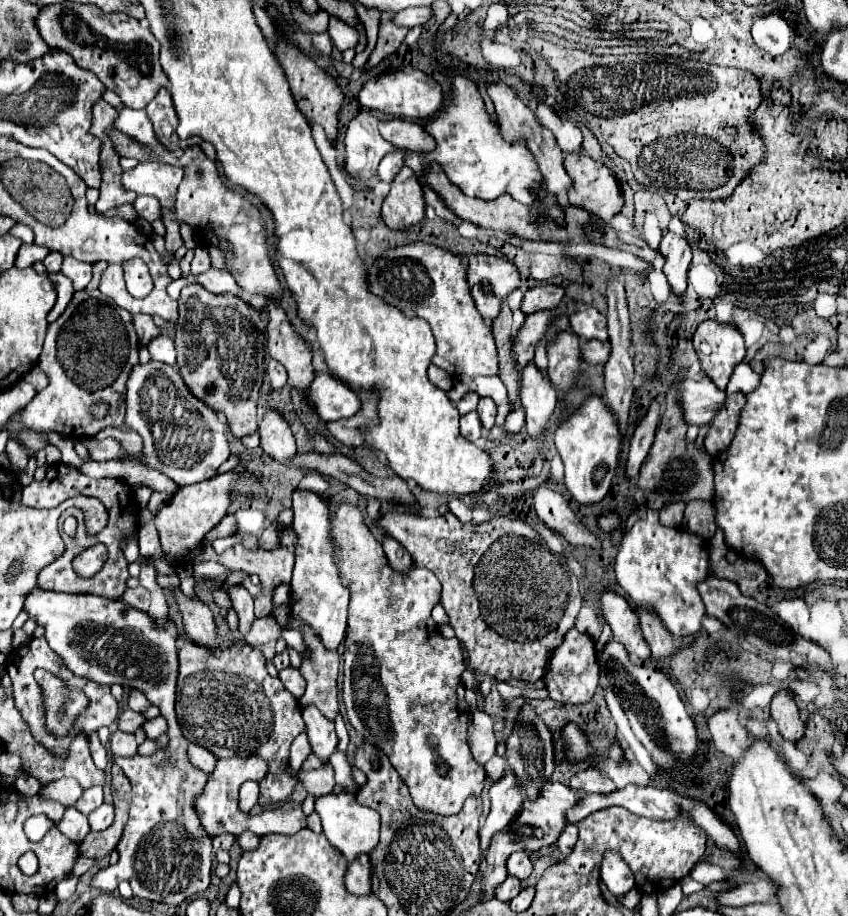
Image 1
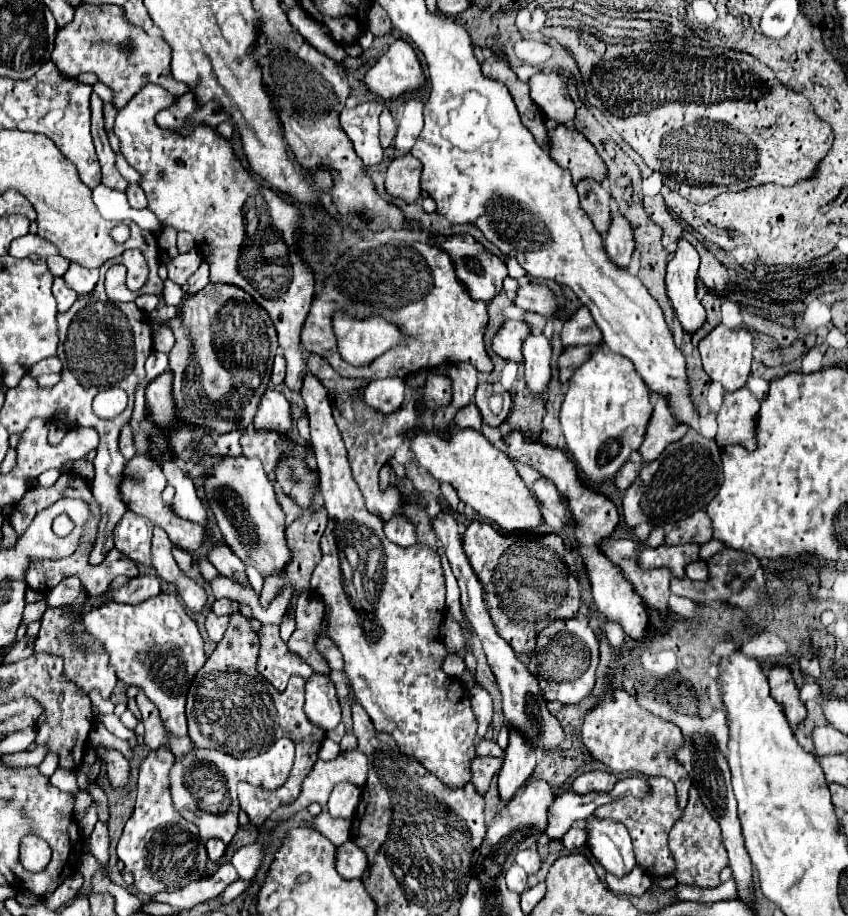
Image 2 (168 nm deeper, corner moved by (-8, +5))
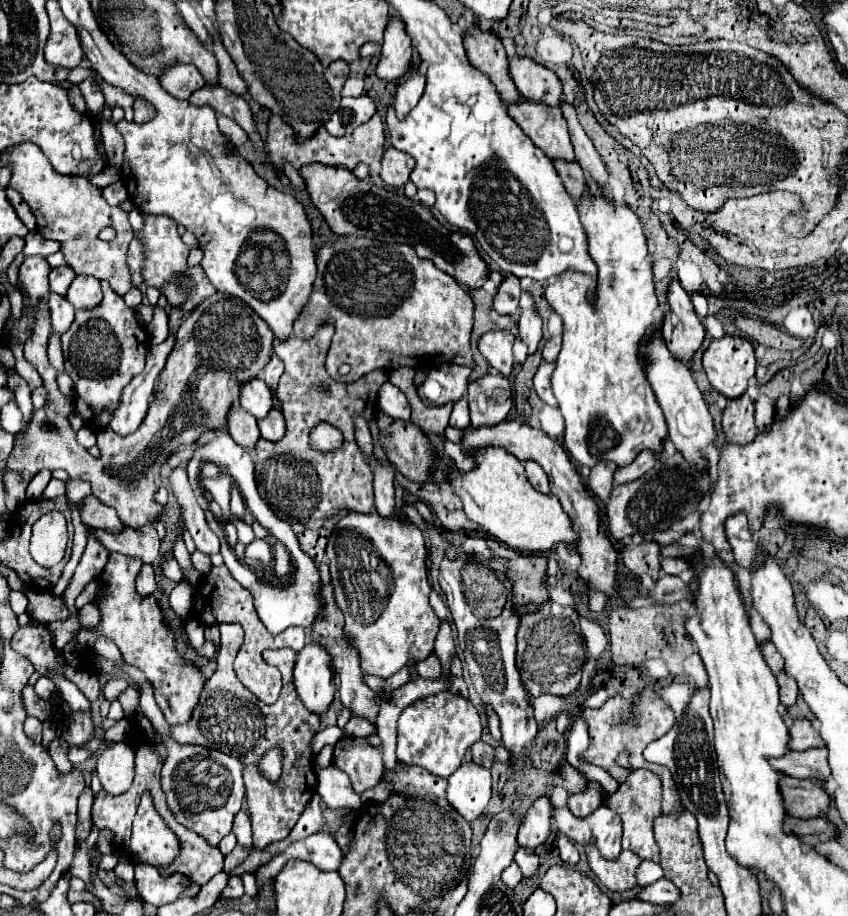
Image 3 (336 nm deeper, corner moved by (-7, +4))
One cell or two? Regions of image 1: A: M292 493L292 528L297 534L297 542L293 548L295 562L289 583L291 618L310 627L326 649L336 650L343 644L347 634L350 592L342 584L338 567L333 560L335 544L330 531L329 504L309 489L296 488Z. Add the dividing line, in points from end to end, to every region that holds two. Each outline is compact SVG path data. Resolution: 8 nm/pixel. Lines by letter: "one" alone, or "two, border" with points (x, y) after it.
A: one

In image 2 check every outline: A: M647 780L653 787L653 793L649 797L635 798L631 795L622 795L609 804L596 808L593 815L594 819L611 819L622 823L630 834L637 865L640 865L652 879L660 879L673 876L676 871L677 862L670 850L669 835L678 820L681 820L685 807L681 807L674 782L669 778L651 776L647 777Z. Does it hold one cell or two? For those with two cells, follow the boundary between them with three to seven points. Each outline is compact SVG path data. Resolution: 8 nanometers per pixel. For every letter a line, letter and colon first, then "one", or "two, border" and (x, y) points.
A: one

